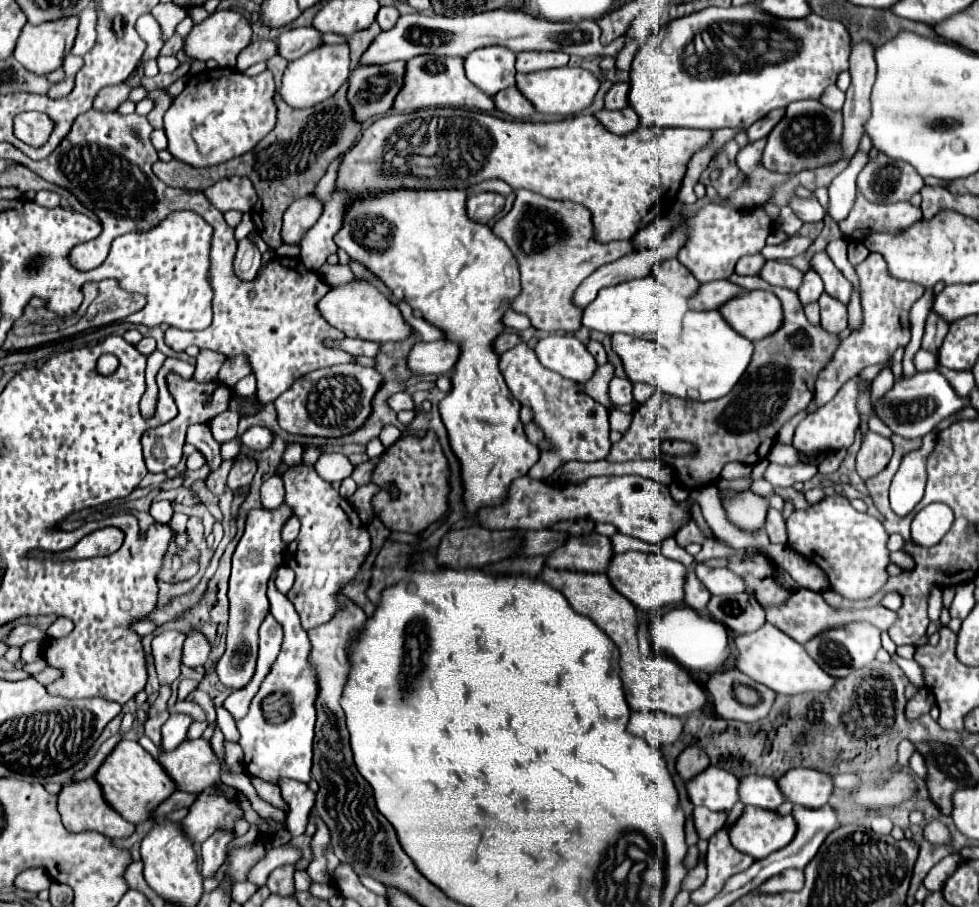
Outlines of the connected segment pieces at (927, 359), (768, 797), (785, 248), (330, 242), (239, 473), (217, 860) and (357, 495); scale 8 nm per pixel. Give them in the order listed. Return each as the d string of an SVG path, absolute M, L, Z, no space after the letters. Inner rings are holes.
M923 348L915 355L915 368L919 372L931 371L931 369L935 369L937 363L937 357Z
M743 777L741 801L745 805L775 811L779 805L785 803L785 795L781 793L777 781L773 781L771 777Z
M793 235L793 237L789 237L785 243L781 243L781 245L765 245L763 249L761 249L761 255L769 261L773 261L773 259L791 259L791 257L795 257L795 255L799 255L799 253L803 253L809 245L813 243L813 239L809 239L809 237L799 237L799 235Z
M421 109L403 115L383 115L369 129L365 129L359 143L345 153L337 171L333 197L331 201L323 203L321 217L301 239L299 257L307 269L317 271L331 253L337 253L333 237L343 227L345 213L357 199L397 189L467 189L469 185L477 185L487 179L501 179L511 185L511 189L531 189L549 199L569 199L585 205L593 215L595 237L603 243L631 239L639 229L645 227L647 215L655 205L661 203L665 191L671 187L675 201L691 155L707 145L709 137L711 131L659 127L639 127L629 135L615 135L607 131L593 115L577 115L575 119L559 123L511 123L467 109Z
M237 457L237 463L235 467L229 471L229 477L227 477L227 487L229 489L241 489L241 487L247 487L253 479L257 471L257 465L253 459L249 457Z
M217 829L203 845L201 845L201 855L203 855L203 867L201 873L203 877L211 877L217 873L217 869L223 865L227 857L227 847L235 839L235 831L229 829Z
M369 483L362 487L358 487L355 493L349 499L351 507L359 513L361 521L364 525L368 525L373 519L373 509L371 509L371 499L379 491L379 487L373 483Z

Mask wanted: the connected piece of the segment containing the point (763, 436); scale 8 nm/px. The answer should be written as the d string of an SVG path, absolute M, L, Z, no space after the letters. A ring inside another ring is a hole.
M733 273L731 283L741 285L747 291L761 289L775 293L785 309L785 325L773 333L773 337L755 341L753 361L745 371L745 377L733 387L733 393L707 403L681 401L679 397L655 391L645 403L641 403L633 421L619 443L615 443L607 455L611 463L651 459L661 461L659 443L663 439L681 439L697 445L697 453L689 457L663 457L673 469L673 477L681 487L701 489L719 479L721 467L729 461L741 461L745 465L755 465L765 459L775 443L779 429L797 413L805 411L815 393L815 381L819 373L833 359L835 349L841 339L837 333L825 331L821 325L813 325L801 307L795 291L773 287L761 277L741 277ZM627 447L627 449L625 449ZM633 447L633 449L631 449Z

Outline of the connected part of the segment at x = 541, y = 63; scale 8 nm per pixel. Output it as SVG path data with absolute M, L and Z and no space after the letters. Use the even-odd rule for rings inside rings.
M519 53L517 55L517 71L519 73L535 73L543 69L553 69L553 67L563 67L569 63L567 53Z

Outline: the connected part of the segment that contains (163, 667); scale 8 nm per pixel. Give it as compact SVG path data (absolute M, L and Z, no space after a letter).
M165 631L159 633L151 643L151 655L155 661L157 677L161 685L171 685L181 675L181 653L183 641L187 639L181 631Z

